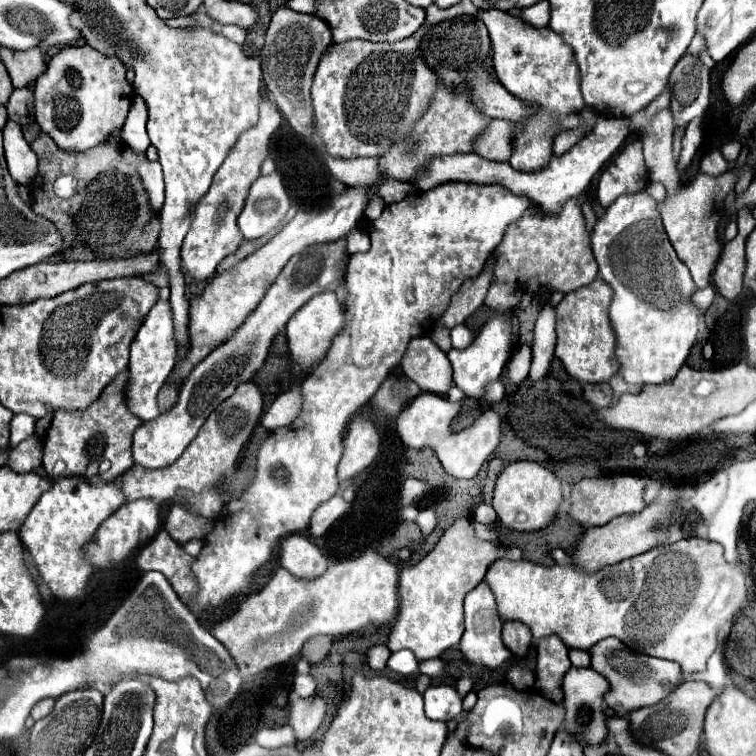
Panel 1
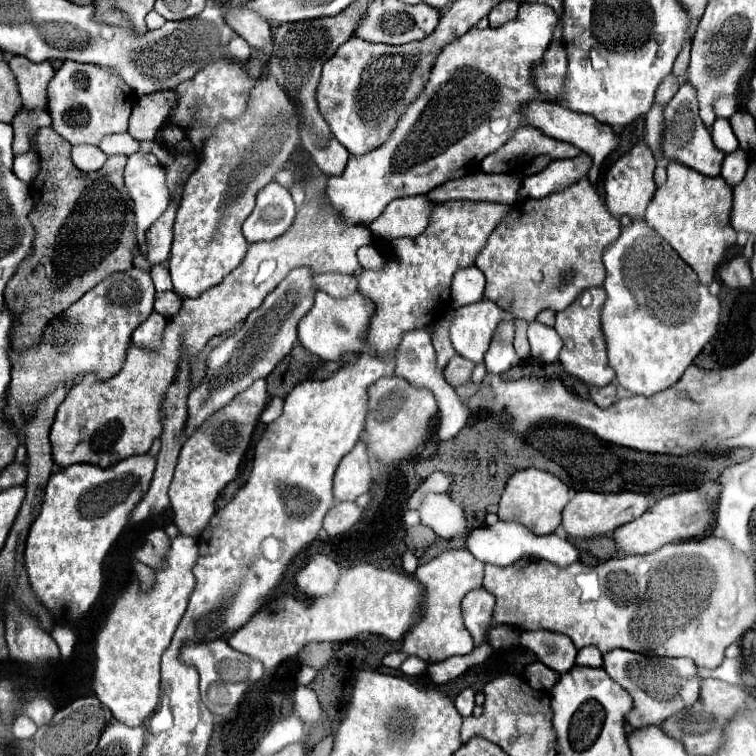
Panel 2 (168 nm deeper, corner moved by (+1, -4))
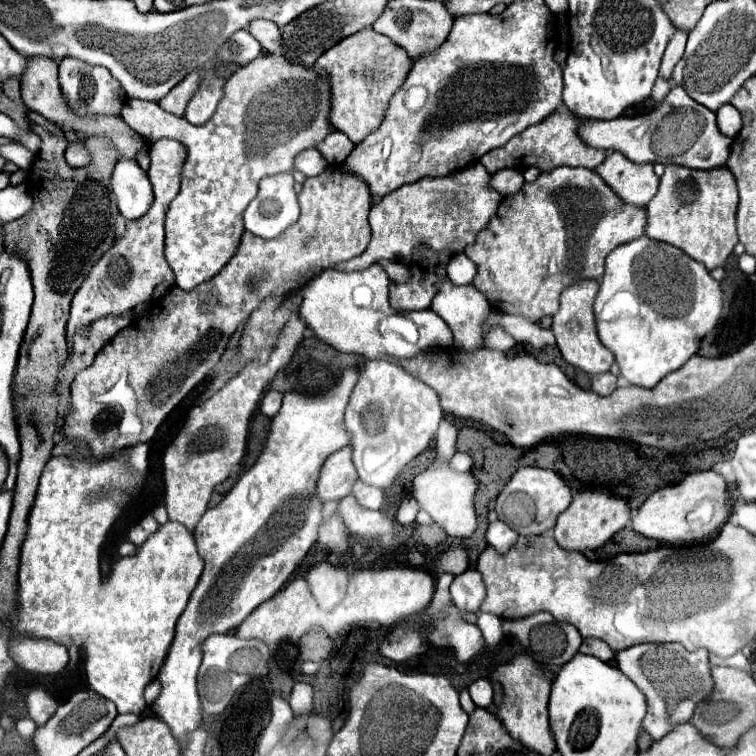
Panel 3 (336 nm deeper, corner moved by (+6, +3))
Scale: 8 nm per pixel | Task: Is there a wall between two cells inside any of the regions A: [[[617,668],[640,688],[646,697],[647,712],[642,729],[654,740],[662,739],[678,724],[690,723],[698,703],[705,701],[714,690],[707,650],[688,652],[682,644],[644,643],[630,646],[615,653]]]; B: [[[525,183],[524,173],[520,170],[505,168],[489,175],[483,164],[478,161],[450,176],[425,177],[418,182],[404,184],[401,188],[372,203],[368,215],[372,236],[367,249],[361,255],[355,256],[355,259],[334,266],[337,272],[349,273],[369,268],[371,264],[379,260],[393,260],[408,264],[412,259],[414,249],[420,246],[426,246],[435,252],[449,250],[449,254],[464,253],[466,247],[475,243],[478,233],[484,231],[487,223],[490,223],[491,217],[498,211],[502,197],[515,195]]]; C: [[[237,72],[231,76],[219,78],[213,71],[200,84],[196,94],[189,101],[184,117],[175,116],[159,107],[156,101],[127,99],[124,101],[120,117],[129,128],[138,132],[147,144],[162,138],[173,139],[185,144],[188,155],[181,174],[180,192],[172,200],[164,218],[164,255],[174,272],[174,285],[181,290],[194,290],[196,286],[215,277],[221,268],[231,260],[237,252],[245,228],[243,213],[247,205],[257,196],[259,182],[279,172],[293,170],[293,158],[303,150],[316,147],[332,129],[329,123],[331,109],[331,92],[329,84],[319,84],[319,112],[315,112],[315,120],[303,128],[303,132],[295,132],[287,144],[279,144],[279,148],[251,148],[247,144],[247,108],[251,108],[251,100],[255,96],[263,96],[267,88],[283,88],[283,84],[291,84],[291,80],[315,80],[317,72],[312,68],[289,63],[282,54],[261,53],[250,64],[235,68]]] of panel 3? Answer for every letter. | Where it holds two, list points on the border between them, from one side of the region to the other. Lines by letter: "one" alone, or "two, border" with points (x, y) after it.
A: one
B: two, border (490, 175), (487, 185), (501, 197)
C: two, border (226, 78), (222, 87), (221, 98), (208, 120), (201, 124), (194, 124), (184, 117)

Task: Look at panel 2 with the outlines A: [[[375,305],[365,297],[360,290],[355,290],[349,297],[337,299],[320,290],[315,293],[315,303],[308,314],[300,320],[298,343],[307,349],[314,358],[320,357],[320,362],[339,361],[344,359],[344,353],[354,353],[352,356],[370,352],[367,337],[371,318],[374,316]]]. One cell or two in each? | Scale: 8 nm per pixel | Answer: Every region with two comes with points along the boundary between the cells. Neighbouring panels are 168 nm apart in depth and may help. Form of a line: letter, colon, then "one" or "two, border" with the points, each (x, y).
A: one

